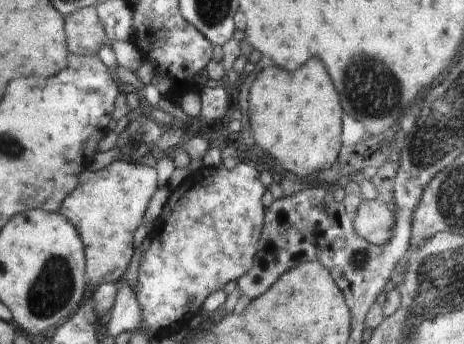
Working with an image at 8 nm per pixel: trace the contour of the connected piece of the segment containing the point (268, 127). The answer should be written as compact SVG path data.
M309 61L307 65L303 65L303 69L299 69L299 73L289 73L285 69L279 69L277 65L263 69L251 85L249 113L251 113L251 129L255 141L265 149L267 155L281 161L285 169L293 171L291 175L305 177L311 175L313 171L329 169L335 163L337 153L341 149L343 109L339 95L329 79L329 73L325 71L325 65L321 61Z

